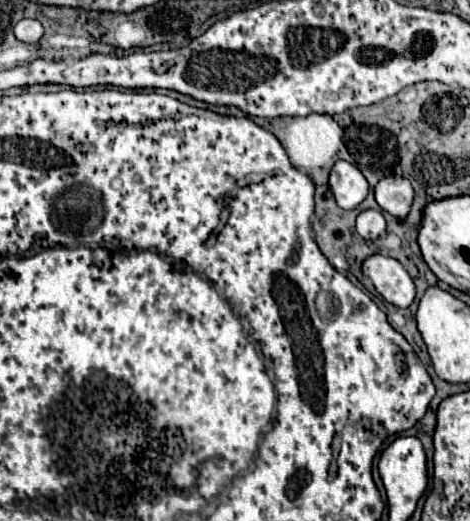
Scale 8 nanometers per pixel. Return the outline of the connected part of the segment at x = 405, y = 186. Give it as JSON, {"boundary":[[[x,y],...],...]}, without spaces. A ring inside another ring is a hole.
{"boundary":[[[388,176],[378,182],[374,188],[376,202],[380,208],[398,220],[404,220],[410,214],[412,202],[414,202],[414,190],[412,184],[402,176]]]}

